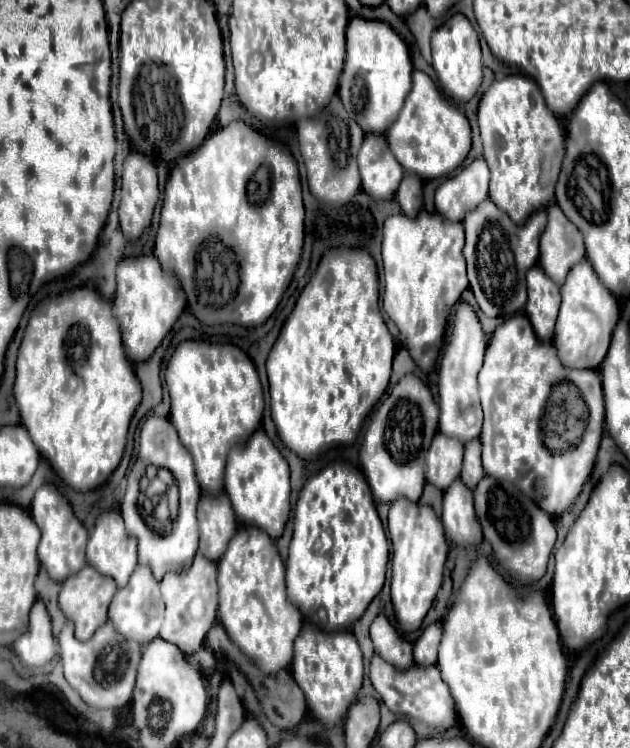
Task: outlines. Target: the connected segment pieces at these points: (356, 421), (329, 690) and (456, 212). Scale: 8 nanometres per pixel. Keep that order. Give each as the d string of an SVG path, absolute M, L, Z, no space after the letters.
M327 250L267 358L271 416L281 442L303 460L311 460L327 444L353 444L363 420L387 390L393 356L395 344L379 312L375 260L367 250Z
M305 624L295 640L291 674L303 690L313 716L325 728L341 724L363 684L363 658L355 636L351 632L321 632L311 624Z
M475 158L455 176L447 178L435 192L435 208L445 220L461 222L469 210L487 200L489 168L483 158Z

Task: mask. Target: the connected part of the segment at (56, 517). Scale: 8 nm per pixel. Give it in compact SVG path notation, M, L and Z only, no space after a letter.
M45 484L35 492L29 512L41 530L41 542L39 542L41 566L55 582L65 582L69 576L77 574L81 566L85 566L85 544L87 544L85 526L75 518L69 502L59 494L59 490L53 484Z

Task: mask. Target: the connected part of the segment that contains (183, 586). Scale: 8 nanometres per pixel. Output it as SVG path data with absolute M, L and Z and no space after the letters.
M197 554L189 572L169 572L169 576L161 580L161 596L165 602L165 620L159 636L175 644L185 656L195 654L203 646L211 626L217 622L217 564Z

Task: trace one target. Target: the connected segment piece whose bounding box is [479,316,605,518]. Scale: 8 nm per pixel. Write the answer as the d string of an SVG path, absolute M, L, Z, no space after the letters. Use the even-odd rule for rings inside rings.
M513 316L491 336L485 364L479 372L479 394L485 412L479 438L483 444L483 468L487 476L493 476L495 480L511 480L522 494L537 484L537 480L543 480L543 492L537 488L531 498L543 512L555 518L561 516L575 504L589 478L603 436L605 406L599 374L593 370L565 368L557 358L555 346L551 342L541 344L525 316ZM561 380L571 380L581 388L581 396L585 396L585 404L589 404L589 428L585 430L581 444L571 448L565 458L551 458L553 454L549 454L541 442L541 408L549 398L551 386Z

